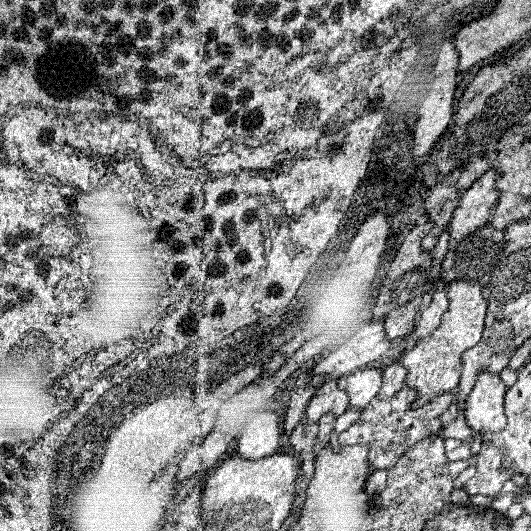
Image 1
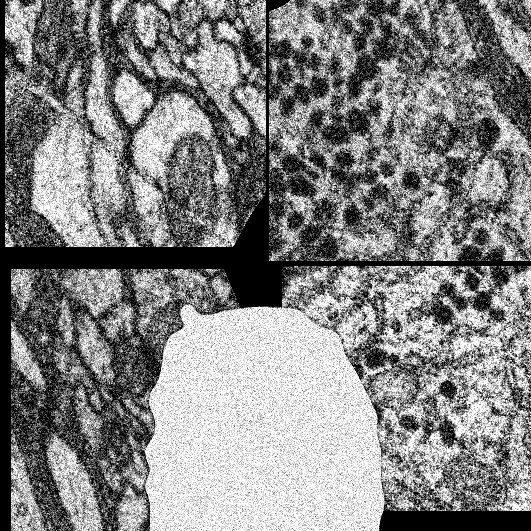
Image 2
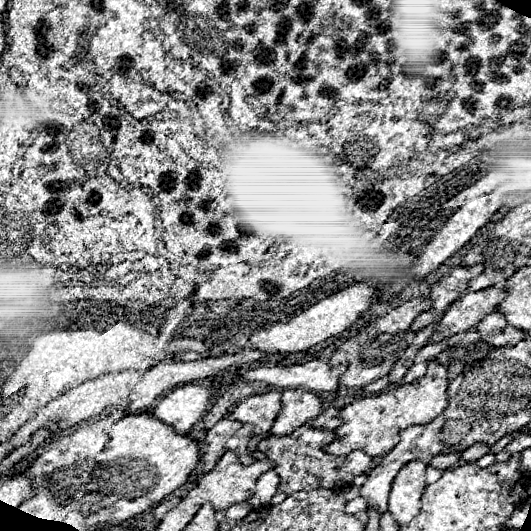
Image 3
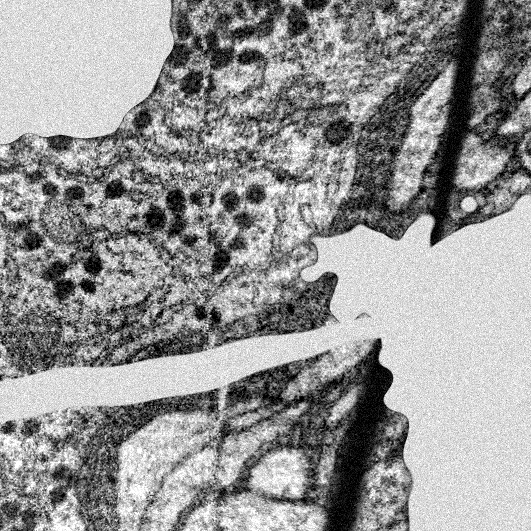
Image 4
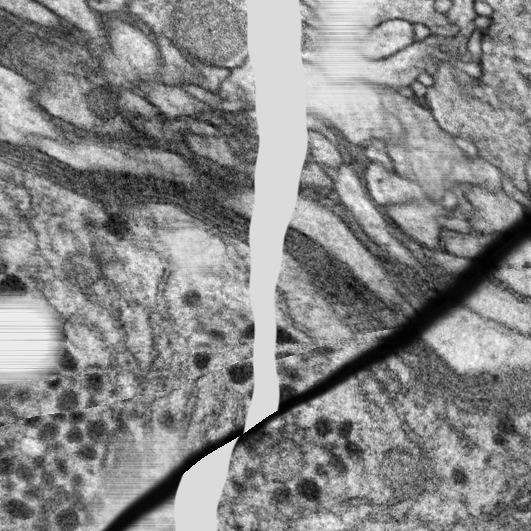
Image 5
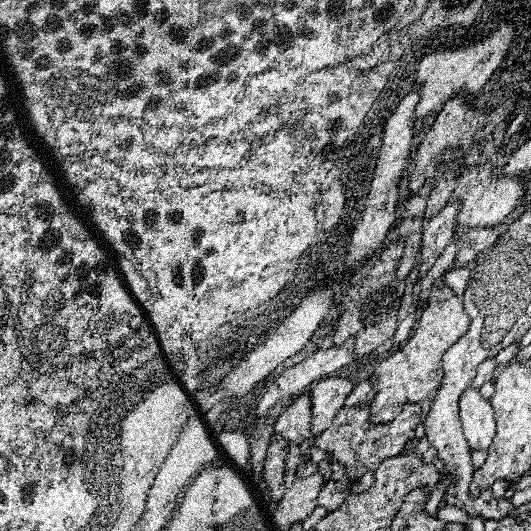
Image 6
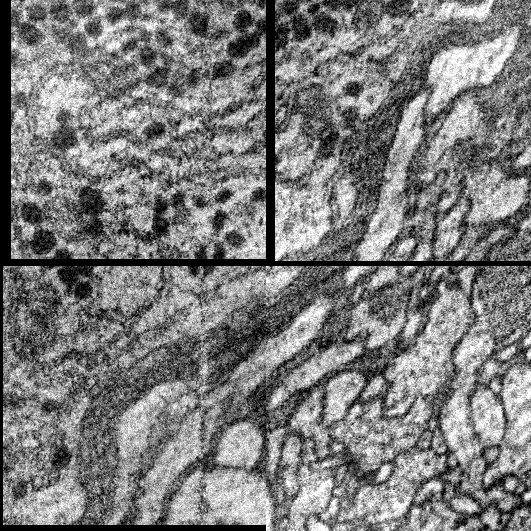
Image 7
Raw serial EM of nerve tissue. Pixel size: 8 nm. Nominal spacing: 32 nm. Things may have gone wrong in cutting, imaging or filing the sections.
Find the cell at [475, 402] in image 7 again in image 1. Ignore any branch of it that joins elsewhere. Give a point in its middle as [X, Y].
[485, 408]

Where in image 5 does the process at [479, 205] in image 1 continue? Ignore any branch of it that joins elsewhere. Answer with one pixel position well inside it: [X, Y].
[173, 101]

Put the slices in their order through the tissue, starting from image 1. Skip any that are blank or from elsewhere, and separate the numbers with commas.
1, 2, 3, 4, 5, 6, 7

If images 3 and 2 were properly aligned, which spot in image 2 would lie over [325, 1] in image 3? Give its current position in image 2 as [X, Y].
[282, 141]

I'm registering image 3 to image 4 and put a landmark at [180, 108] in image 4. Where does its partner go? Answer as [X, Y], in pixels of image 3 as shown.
[241, 102]

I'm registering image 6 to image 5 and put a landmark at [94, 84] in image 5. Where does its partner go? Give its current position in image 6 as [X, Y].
[470, 152]

